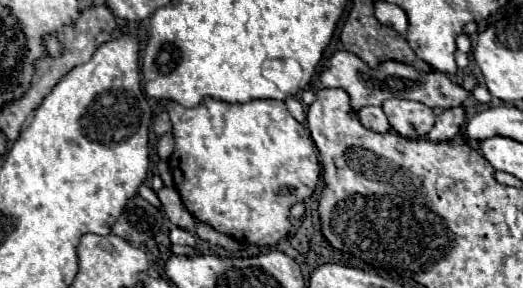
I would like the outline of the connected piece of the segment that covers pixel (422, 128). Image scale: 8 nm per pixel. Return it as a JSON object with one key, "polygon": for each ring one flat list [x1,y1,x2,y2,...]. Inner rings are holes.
{"polygon":[[389,99,383,103,383,111,391,127,409,139,425,139,435,125,435,113,423,103,407,99]]}

